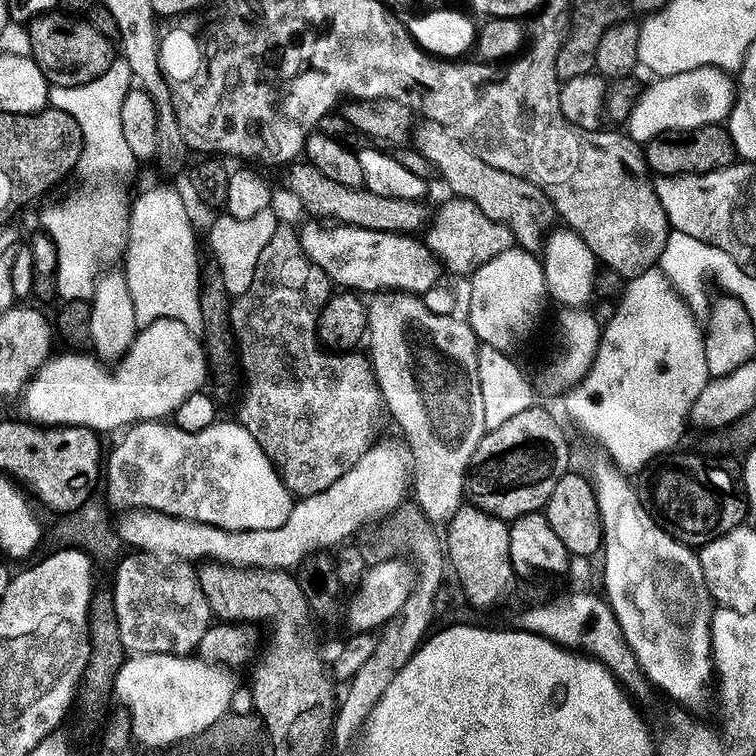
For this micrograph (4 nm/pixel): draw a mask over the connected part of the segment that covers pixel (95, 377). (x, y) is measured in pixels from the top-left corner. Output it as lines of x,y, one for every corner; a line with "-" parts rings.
162,317
137,331
134,342
127,352
109,367
95,355
83,356
80,350
64,350
61,356
47,359
32,378
24,385
19,397
23,419
41,426
78,426
91,428
97,434
112,432
115,428
127,429
141,420
164,420
182,406
190,394
201,391
206,376
206,357
197,333
187,329
181,321

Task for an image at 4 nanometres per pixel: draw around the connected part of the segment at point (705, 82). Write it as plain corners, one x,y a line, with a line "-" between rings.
696,67
680,74
657,77
632,105
626,121
627,135
636,143
645,144
658,134
723,123
732,112
737,94
735,79
729,76
725,69

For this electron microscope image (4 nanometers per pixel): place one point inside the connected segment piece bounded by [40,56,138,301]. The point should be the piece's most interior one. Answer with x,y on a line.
89,225

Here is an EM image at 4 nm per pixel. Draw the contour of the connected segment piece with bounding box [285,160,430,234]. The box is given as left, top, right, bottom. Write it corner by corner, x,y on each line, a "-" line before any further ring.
307,160
293,161
286,169
286,186
293,197
299,199
303,211
312,218
327,220
326,218
336,218
339,223
354,225
357,228
382,230
383,232
402,232
414,234
421,231
429,221
430,210
423,205
424,202
412,199
386,198
385,195
374,194
365,188
352,188
343,186
340,182
331,181
330,178
322,174

